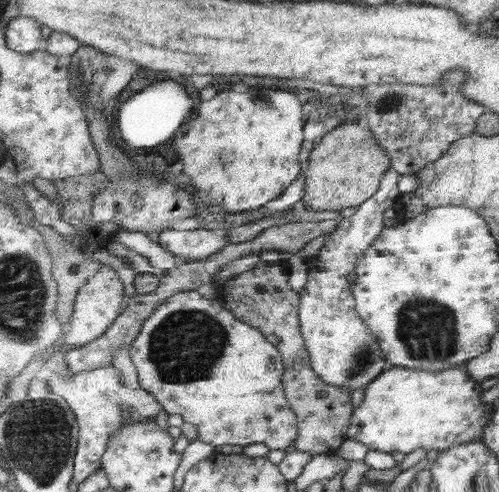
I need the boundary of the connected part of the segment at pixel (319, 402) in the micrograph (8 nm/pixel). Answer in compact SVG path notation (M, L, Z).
M261 259L250 270L237 274L218 287L218 298L239 320L258 328L277 346L285 360L285 393L297 413L299 434L295 448L312 456L336 452L348 436L355 408L350 390L324 382L314 372L310 352L302 335L300 304L302 296L291 288L289 270L285 264L273 264Z

